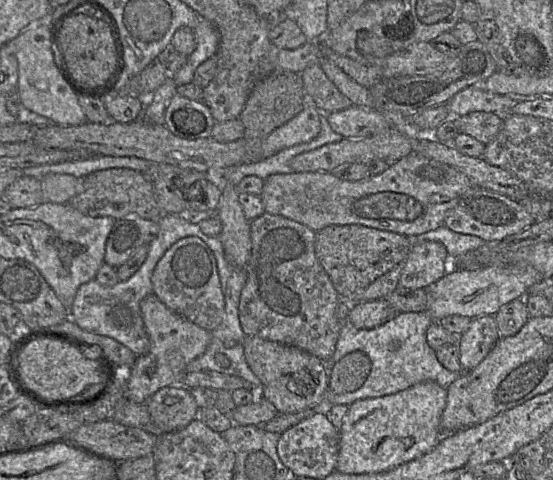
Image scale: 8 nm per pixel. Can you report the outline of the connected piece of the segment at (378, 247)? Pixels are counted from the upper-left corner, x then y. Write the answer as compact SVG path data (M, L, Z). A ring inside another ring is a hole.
M331 225L315 235L315 255L342 300L403 264L412 247L412 240L404 235L362 225Z

